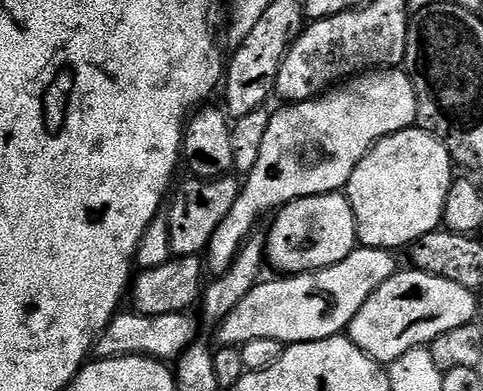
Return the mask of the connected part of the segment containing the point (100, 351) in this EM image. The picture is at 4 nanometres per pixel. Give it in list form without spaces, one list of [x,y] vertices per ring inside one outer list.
[[[121,311],[113,316],[106,326],[106,330],[101,332],[95,345],[94,352],[101,360],[114,360],[117,356],[150,356],[165,362],[175,361],[190,345],[197,343],[196,324],[191,320],[191,315],[175,312],[174,314],[158,314],[157,316],[141,316],[139,311]]]

